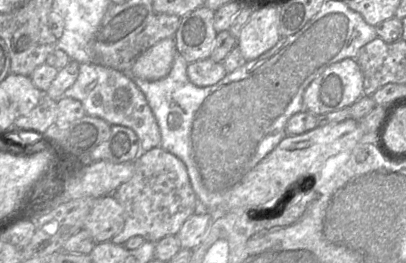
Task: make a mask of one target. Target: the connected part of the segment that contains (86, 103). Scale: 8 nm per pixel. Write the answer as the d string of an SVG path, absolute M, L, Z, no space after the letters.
M81 63L76 81L63 96L80 101L86 115L133 130L139 138L142 152L160 146L161 133L152 109L143 92L124 73L100 64Z

